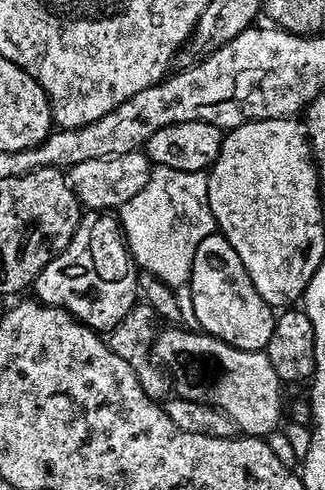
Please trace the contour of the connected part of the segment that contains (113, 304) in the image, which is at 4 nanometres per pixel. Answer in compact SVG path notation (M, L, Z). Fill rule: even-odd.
M91 210L82 213L81 223L71 236L67 248L42 268L35 283L36 301L58 306L75 315L84 326L108 332L137 305L137 274L133 255L125 245L120 221L112 213Z

